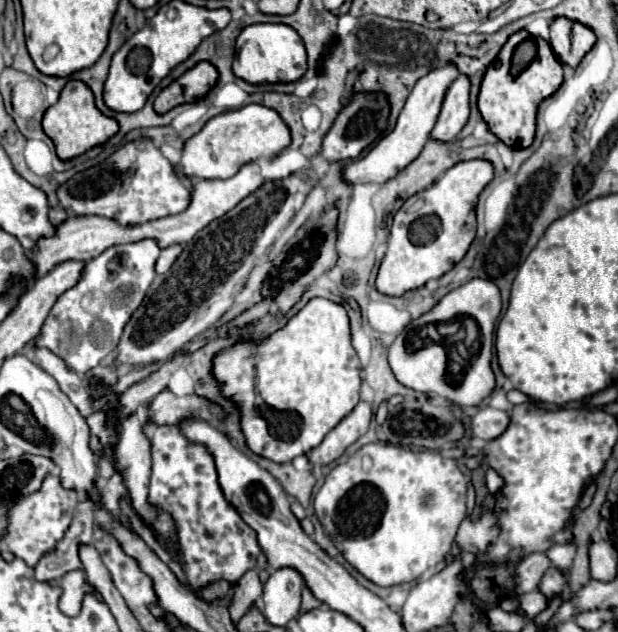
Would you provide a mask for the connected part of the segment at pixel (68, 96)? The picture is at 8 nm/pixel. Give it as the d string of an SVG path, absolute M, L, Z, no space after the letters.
M70 79L64 85L60 99L44 113L42 125L44 125L44 133L54 141L58 157L64 161L88 151L90 147L104 143L112 135L116 135L116 131L118 131L118 121L112 117L106 117L94 105L94 93L90 91L90 87L82 81L76 81L76 79Z

